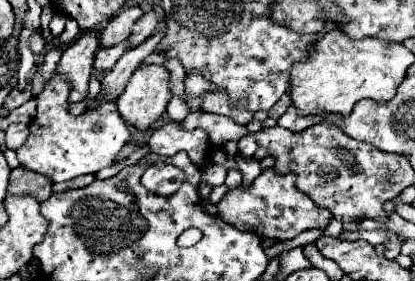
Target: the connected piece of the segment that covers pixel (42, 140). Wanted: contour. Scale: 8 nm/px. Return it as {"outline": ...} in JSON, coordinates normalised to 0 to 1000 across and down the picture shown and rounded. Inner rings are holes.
{"outline":[[[130,260],[120,295],[87,345],[92,402],[72,438],[72,480],[63,509],[39,537],[43,573],[58,594],[111,623],[125,651],[164,644],[188,623],[231,616],[251,594],[265,594],[284,537],[313,495],[313,452],[289,416],[275,359],[246,367],[236,388],[202,395],[198,409],[178,416],[164,402],[164,331],[169,331],[169,310],[159,281]]]}

